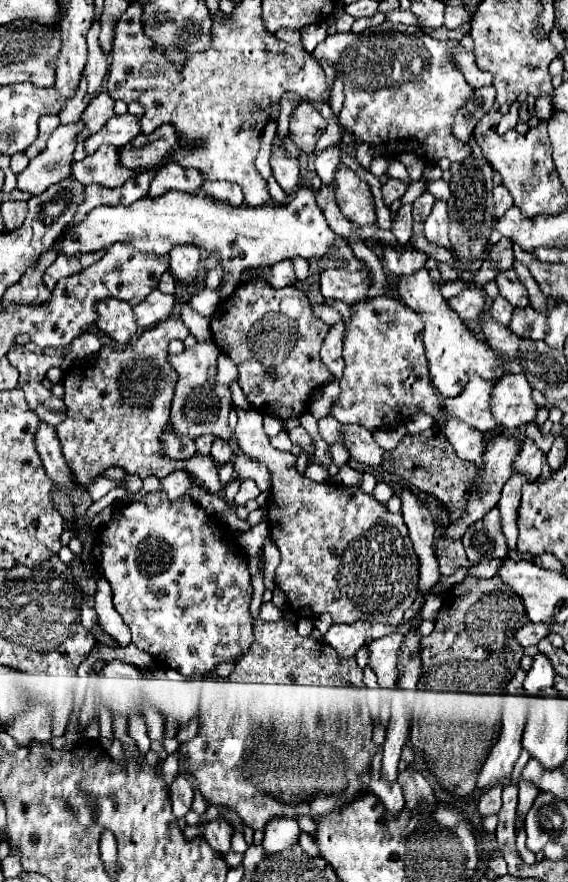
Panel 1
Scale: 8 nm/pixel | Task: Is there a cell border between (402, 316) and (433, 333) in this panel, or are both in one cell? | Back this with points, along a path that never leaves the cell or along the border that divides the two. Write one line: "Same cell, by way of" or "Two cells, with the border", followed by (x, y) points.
Two cells, with the border (396, 297), (406, 306), (415, 310), (422, 319), (423, 343), (429, 364), (430, 380), (435, 391), (439, 393), (442, 399)

